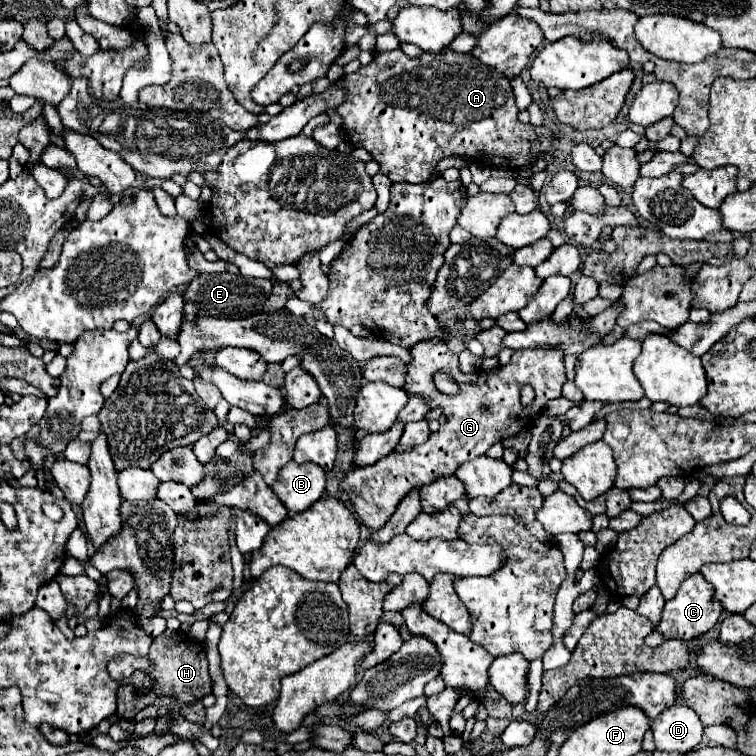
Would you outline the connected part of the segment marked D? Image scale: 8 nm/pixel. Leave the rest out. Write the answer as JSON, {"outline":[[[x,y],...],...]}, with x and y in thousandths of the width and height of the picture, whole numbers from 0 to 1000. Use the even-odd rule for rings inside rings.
{"outline":[[[905,931],[873,942],[873,947],[862,952],[862,968],[868,992],[876,995],[913,995],[929,981],[929,955],[923,944]]]}

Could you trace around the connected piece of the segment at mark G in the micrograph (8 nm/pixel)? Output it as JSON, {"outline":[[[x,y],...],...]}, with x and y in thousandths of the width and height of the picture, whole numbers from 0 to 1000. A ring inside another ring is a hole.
{"outline":[[[582,447],[556,450],[542,460],[542,474],[545,479],[540,481],[534,516],[542,524],[561,526],[569,542],[582,540],[593,557],[582,563],[577,574],[569,574],[561,587],[540,595],[524,593],[497,614],[471,619],[458,627],[452,643],[466,661],[479,693],[487,696],[489,704],[497,704],[511,693],[511,688],[524,677],[529,661],[540,656],[545,646],[558,646],[571,635],[598,630],[608,614],[643,601],[651,587],[677,579],[704,563],[720,534],[728,526],[738,526],[743,508],[751,503],[746,489],[746,466],[735,466],[735,460],[693,460],[680,466],[675,479],[659,489],[643,492],[635,487],[622,495],[606,487],[606,471],[595,466]],[[582,489],[593,492],[598,500],[608,500],[608,521],[591,524],[577,516],[573,497]],[[690,508],[701,508],[709,516],[709,532],[701,537],[690,537],[688,532]],[[638,537],[646,537],[646,542],[638,542]]]}

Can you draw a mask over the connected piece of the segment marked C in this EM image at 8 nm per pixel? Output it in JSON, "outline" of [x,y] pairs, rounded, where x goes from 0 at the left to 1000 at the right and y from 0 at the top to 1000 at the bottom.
{"outline":[[[915,759],[915,762],[910,762],[910,767],[902,770],[897,786],[886,796],[881,796],[878,810],[876,810],[876,823],[854,844],[854,854],[868,857],[878,847],[889,847],[889,844],[902,847],[902,849],[921,847],[929,839],[939,836],[950,825],[955,810],[958,810],[955,799],[952,796],[944,796],[944,780],[942,780],[942,775],[929,765],[929,759]]]}

